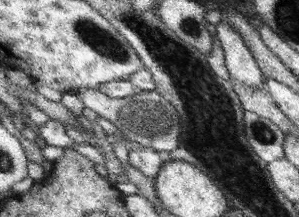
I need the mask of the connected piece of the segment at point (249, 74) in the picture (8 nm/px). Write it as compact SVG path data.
M220 21L216 27L230 77L248 87L263 87L264 71L252 56L244 38L234 29L234 25L230 25L228 21Z

